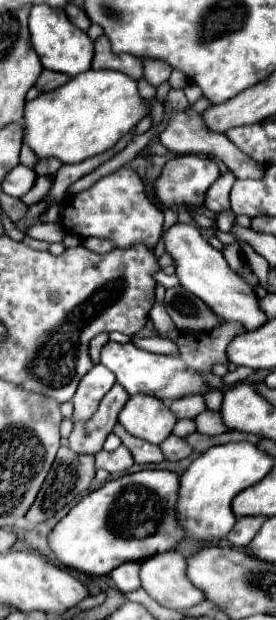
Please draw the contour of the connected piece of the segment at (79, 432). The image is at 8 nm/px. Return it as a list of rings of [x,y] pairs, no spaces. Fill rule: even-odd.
[[[115,384],[105,394],[97,412],[89,420],[81,424],[75,422],[73,432],[69,436],[69,448],[77,454],[97,454],[103,448],[105,438],[113,432],[117,424],[117,416],[127,400],[129,394],[119,384]]]

